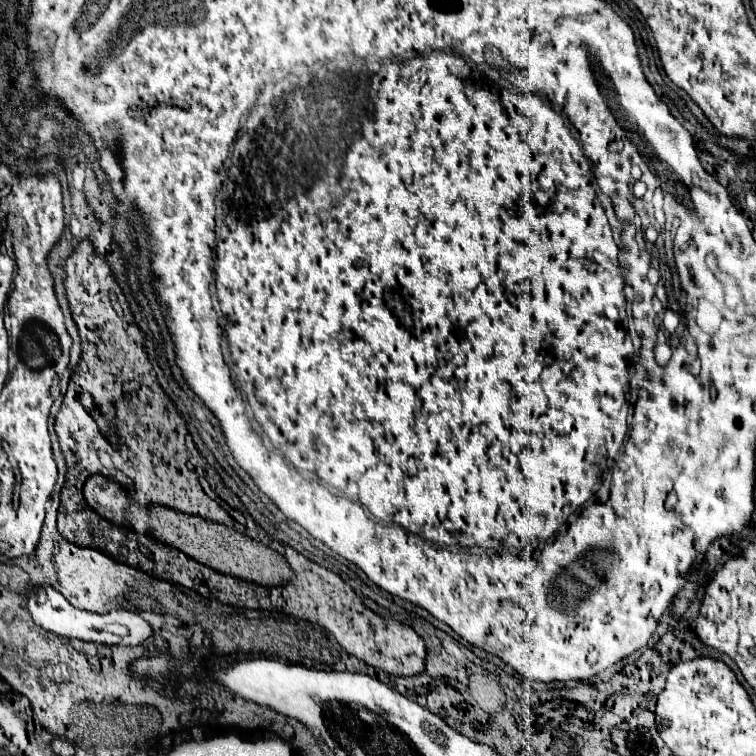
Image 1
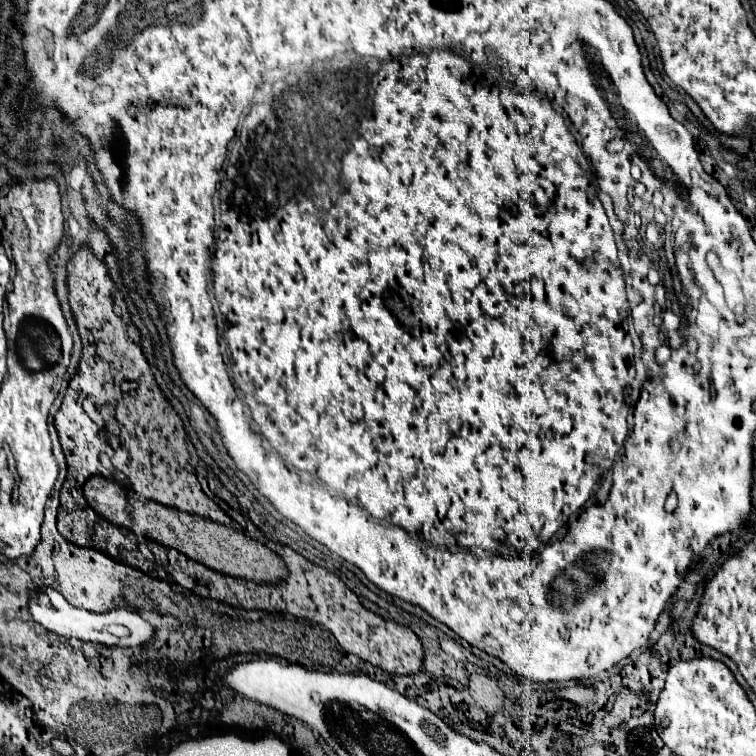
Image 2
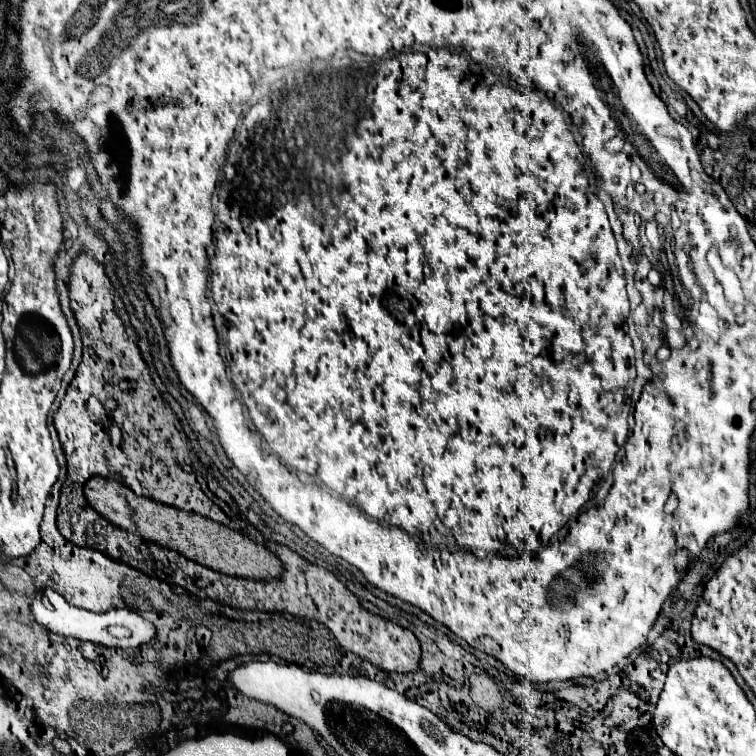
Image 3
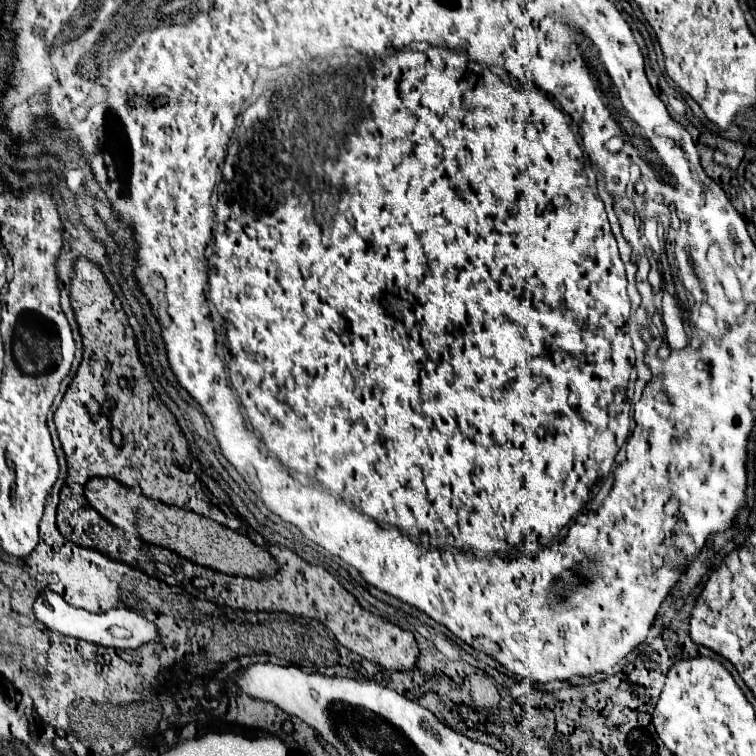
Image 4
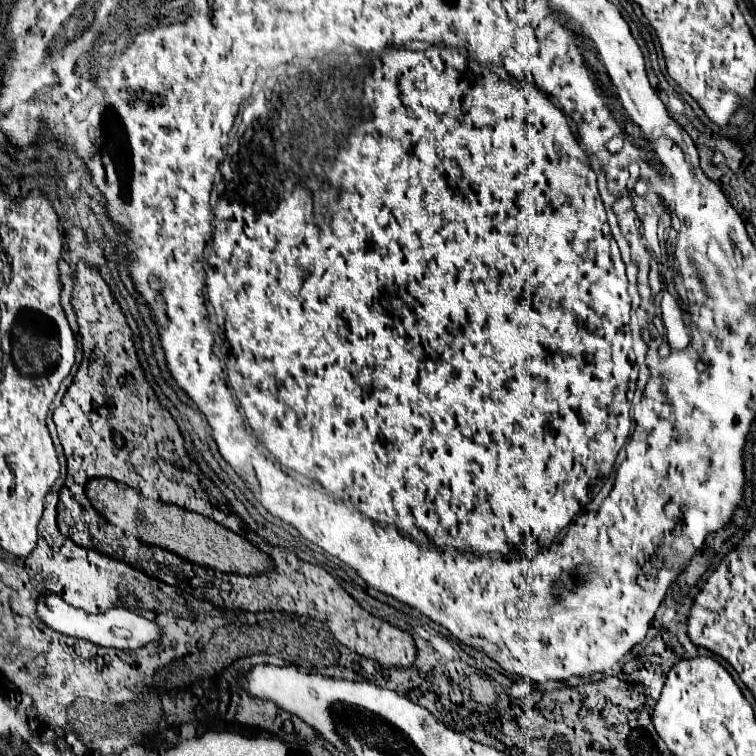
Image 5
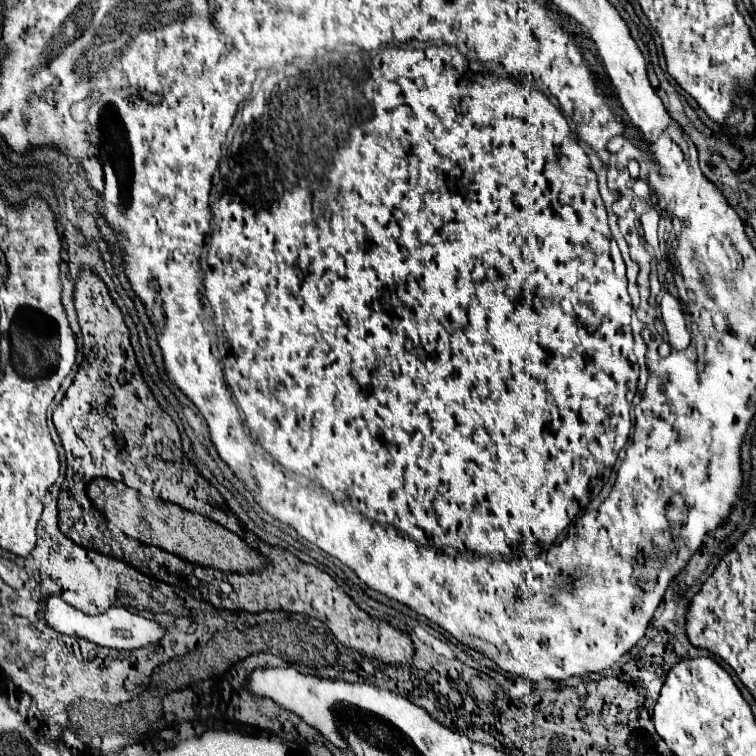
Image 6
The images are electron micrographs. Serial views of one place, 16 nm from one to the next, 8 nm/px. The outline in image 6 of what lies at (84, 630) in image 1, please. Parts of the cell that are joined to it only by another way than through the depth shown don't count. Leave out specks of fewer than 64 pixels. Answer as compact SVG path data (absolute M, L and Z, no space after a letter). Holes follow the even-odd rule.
M52 596L46 600L46 606L42 606L42 616L46 622L56 628L62 634L70 636L84 636L86 640L98 644L98 646L108 646L108 648L118 648L118 650L136 650L136 648L146 648L148 644L156 644L162 640L166 634L166 628L158 624L156 620L148 620L144 616L132 614L130 610L124 608L108 608L104 614L98 616L84 616L84 612L68 606L62 598Z

